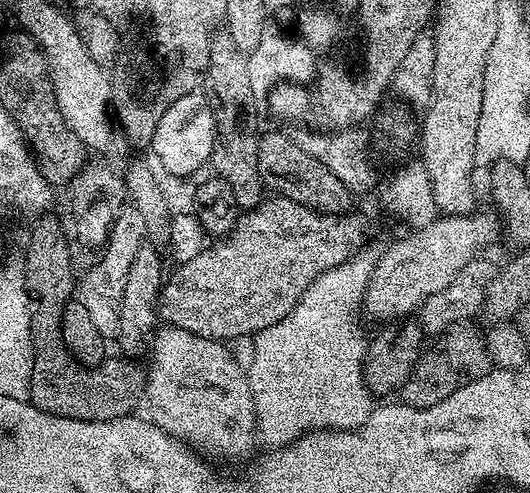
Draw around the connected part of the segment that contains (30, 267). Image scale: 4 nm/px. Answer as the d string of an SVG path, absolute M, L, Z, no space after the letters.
M45 214L36 217L31 225L32 237L24 248L24 264L22 263L22 275L24 278L24 293L28 295L28 313L30 314L30 338L32 339L32 373L30 374L30 386L28 387L28 400L35 408L46 410L46 414L54 414L62 418L74 418L86 422L106 422L117 420L123 416L133 415L137 411L136 403L141 403L146 392L146 372L139 368L136 362L128 358L120 360L105 359L102 364L85 366L68 353L68 347L64 345L60 319L64 313L64 307L74 296L74 269L72 266L73 251L68 247L68 239L60 225L59 215Z

